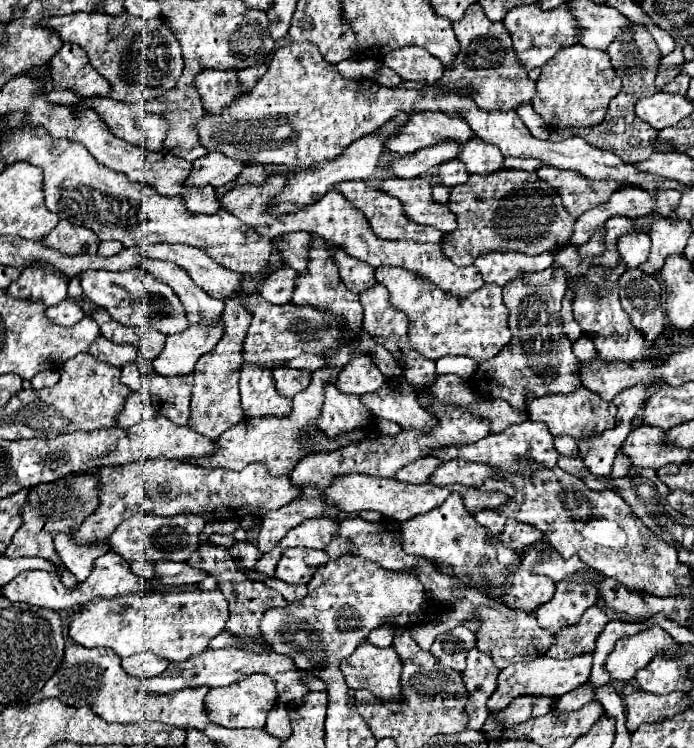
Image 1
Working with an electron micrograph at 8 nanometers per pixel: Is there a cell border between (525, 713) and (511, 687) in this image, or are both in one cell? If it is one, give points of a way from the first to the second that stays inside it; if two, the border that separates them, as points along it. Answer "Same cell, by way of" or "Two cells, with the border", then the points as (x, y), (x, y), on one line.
Two cells, with the border (491, 712), (498, 712), (507, 709), (513, 703), (513, 700), (516, 700), (521, 696), (536, 697)

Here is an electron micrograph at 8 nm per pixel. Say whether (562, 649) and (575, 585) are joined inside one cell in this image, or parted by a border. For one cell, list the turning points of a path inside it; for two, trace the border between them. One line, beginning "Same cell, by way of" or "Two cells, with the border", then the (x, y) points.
Two cells, with the border (555, 634), (559, 630), (565, 629), (566, 627), (577, 625), (578, 621), (580, 621), (581, 619), (581, 616), (590, 607), (593, 607), (596, 604)

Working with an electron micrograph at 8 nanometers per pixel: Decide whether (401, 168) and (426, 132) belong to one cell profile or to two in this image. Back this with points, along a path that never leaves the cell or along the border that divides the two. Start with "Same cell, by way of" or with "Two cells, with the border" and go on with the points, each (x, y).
Two cells, with the border (400, 156), (411, 155), (420, 149), (424, 149), (424, 147), (431, 147), (436, 143), (443, 143), (449, 140), (457, 141), (461, 144)

